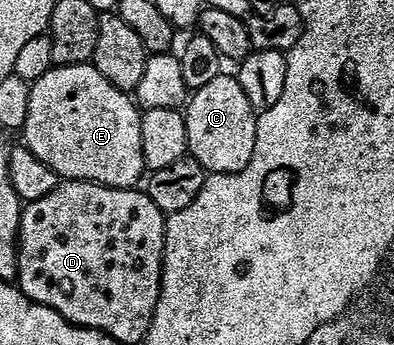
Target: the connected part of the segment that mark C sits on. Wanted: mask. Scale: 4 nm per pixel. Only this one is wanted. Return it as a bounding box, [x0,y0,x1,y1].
[187,75,257,174]

